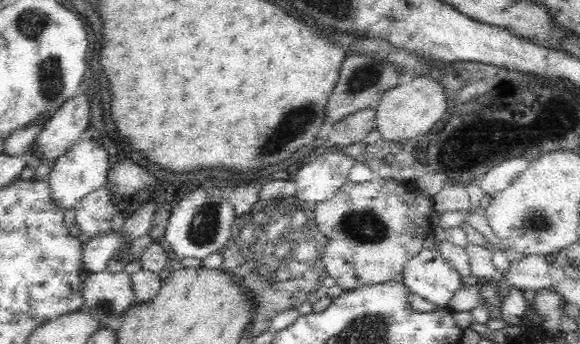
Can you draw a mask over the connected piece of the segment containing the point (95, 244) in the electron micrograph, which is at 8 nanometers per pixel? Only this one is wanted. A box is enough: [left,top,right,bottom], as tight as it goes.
[81,230,130,273]

